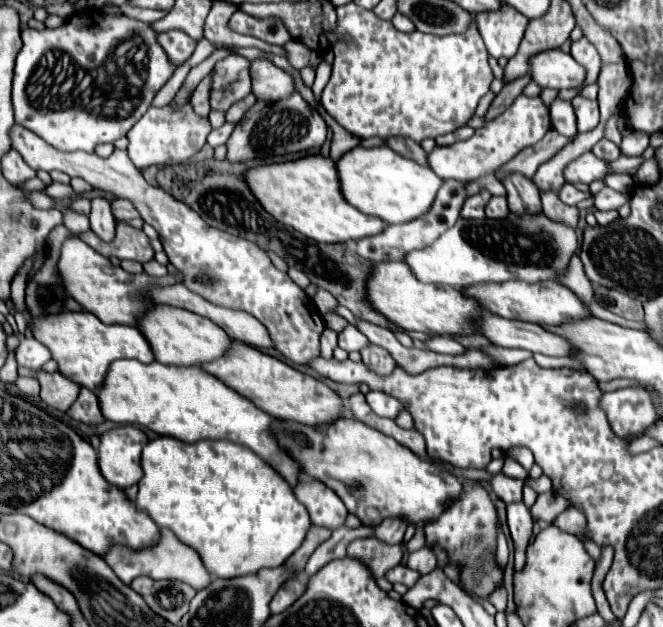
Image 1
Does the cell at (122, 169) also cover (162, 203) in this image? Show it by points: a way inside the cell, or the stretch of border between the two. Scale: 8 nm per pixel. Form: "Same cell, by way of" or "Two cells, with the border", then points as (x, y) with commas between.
Same cell, by way of (135, 179), (145, 199)

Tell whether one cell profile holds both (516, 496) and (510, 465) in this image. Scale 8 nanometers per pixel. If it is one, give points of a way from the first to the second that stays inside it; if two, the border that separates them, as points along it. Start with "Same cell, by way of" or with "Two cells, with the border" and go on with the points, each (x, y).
Two cells, with the border (502, 471), (503, 474), (506, 474), (507, 476), (509, 476), (509, 478), (517, 478), (517, 480), (523, 481)

